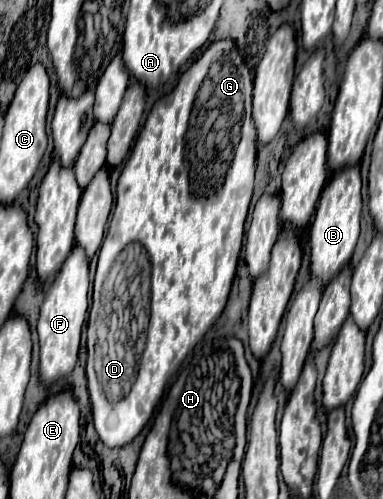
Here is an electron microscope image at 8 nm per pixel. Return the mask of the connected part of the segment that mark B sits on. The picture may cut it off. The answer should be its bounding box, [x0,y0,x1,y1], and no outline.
[311,169,361,287]

